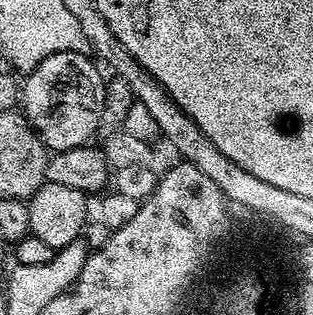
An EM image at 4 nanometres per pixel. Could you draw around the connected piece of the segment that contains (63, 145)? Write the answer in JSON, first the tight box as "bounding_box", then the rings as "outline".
{"bounding_box":[20,52,105,153],"outline":[[[75,52],[52,54],[25,77],[20,88],[20,108],[42,144],[51,153],[83,147],[97,130],[105,98],[104,77],[90,56]]]}

